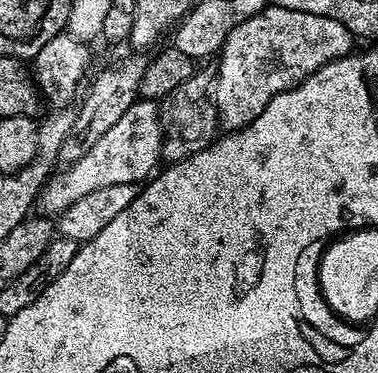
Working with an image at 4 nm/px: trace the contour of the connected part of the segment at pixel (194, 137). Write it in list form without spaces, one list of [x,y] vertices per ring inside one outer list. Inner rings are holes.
[[[203,69],[196,70],[194,75],[185,81],[173,93],[169,93],[159,103],[159,123],[163,127],[163,154],[162,158],[168,164],[180,163],[193,153],[201,153],[211,143],[215,142],[217,132],[221,124],[217,114],[217,107],[213,99],[213,79],[203,72]],[[211,99],[211,103],[209,102]]]

